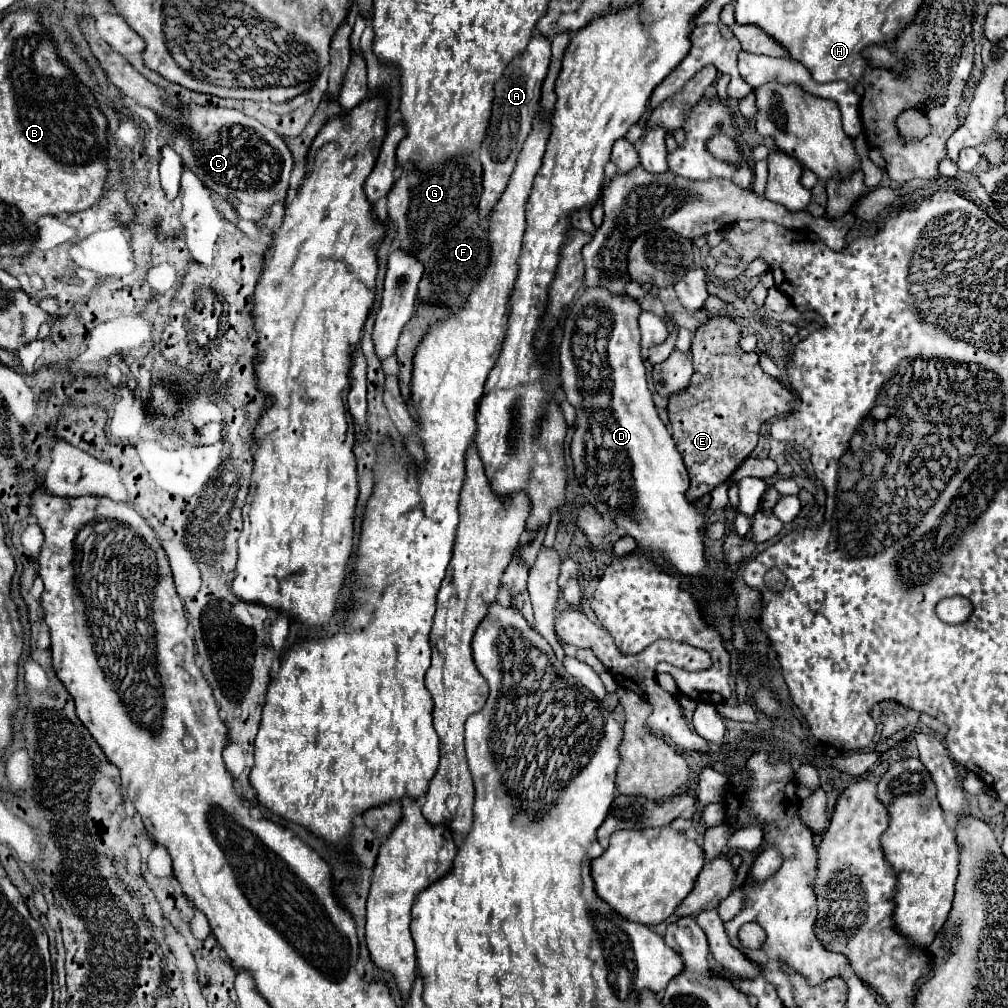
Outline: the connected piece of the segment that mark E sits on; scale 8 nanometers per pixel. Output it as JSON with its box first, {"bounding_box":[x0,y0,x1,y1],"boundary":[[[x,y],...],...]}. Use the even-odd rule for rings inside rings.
{"bounding_box":[669,317,795,503],"boundary":[[[711,317],[693,337],[691,359],[695,371],[687,391],[669,397],[669,423],[677,451],[691,477],[687,501],[693,503],[735,473],[755,449],[759,429],[767,419],[783,417],[795,407],[795,395],[767,375],[759,365],[759,355],[745,353],[739,347],[739,339],[739,325],[727,317]]]}

